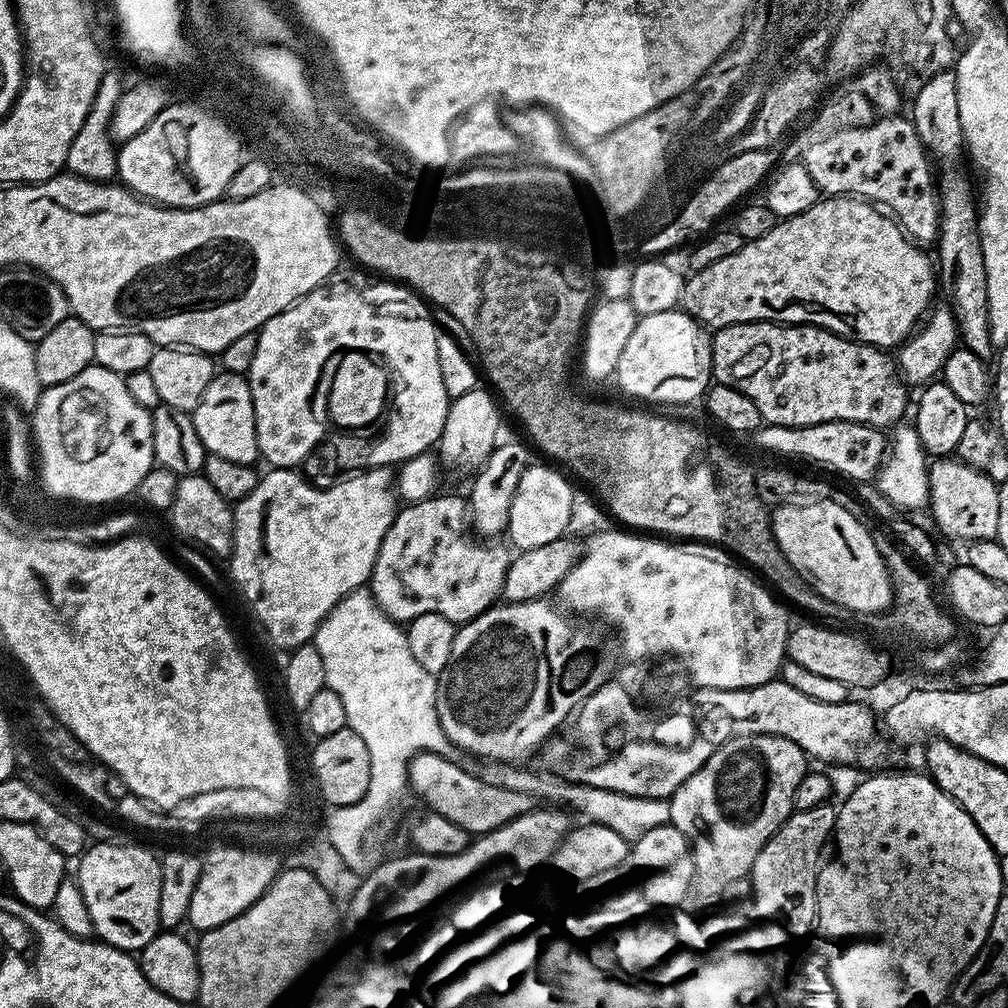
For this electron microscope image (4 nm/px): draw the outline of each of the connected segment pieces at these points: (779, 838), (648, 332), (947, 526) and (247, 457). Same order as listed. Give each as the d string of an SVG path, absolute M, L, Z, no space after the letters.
M825 802L793 811L766 846L762 846L762 854L758 854L752 867L755 915L764 919L761 921L781 924L792 936L808 936L816 928L816 874L822 867L820 855L824 843L833 839L836 830L837 809L830 805Z
M683 310L639 317L634 334L630 334L630 342L626 342L622 349L622 358L618 358L614 373L614 380L620 383L626 395L637 396L640 400L653 400L656 404L688 404L699 396L701 399L707 393L712 379L712 336L705 325Z
M940 458L928 470L928 495L930 513L936 524L948 536L956 540L991 540L998 530L997 481L978 469L964 464L959 458Z
M221 371L213 376L210 386L206 386L206 394L202 394L198 406L190 415L194 422L194 430L198 430L198 438L202 442L205 453L243 464L255 465L257 463L256 460L260 456L260 447L256 441L254 402L247 379L241 373Z

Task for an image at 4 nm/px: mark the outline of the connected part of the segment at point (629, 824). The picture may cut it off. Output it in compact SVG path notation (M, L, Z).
M500 766L494 776L495 783L506 786L510 790L522 790L531 792L537 797L548 796L552 788L568 804L573 804L578 811L584 815L585 821L602 826L610 826L614 834L622 834L622 838L629 842L635 842L646 834L646 830L654 830L654 826L662 826L670 821L670 806L667 799L658 799L654 797L635 796L625 792L615 792L612 789L595 788L589 784L578 784L569 782L556 775L551 770L544 772L519 772L516 766Z

